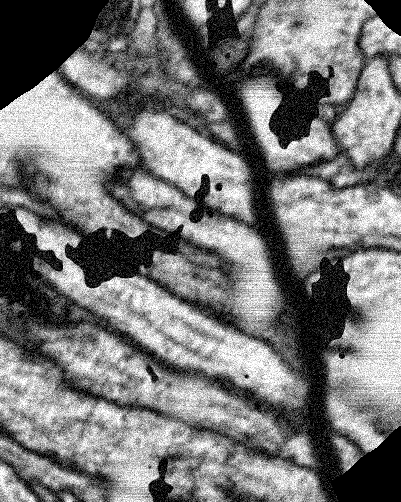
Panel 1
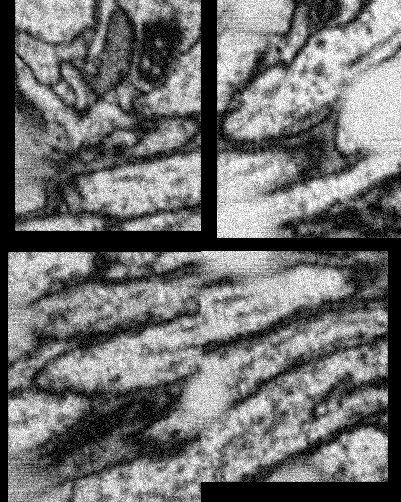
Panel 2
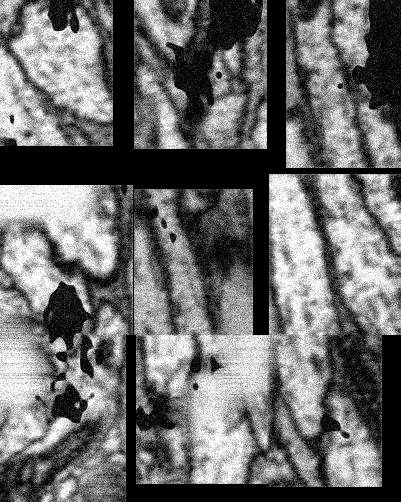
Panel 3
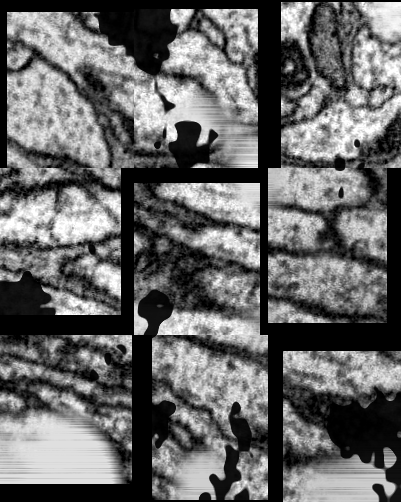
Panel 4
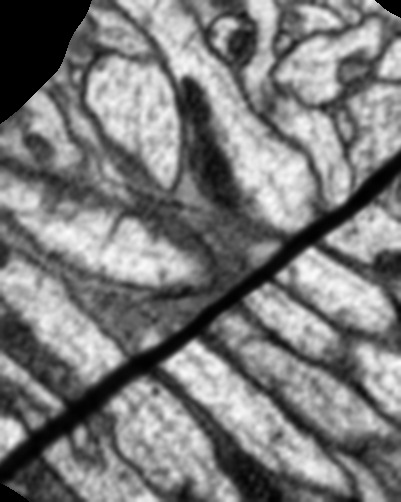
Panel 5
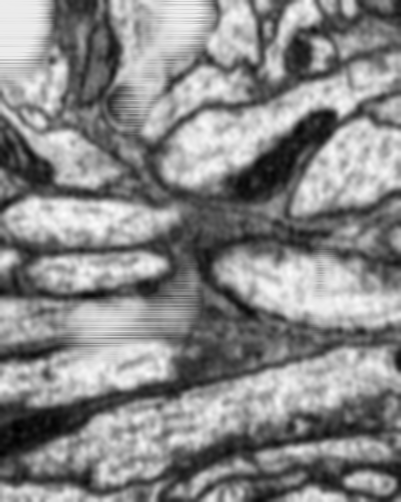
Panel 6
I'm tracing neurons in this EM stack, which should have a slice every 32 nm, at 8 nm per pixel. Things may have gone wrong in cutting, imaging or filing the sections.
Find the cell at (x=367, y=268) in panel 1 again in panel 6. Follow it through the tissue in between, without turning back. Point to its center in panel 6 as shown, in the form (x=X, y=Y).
(x=361, y=162)

